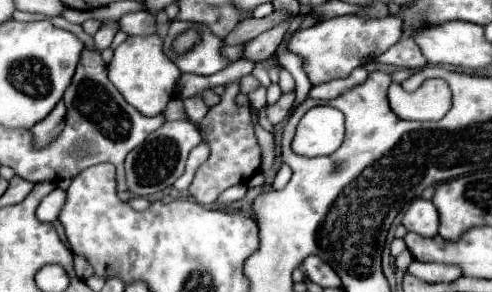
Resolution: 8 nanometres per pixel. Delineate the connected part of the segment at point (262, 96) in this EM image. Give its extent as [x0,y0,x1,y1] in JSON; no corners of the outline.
[248,87,266,115]

